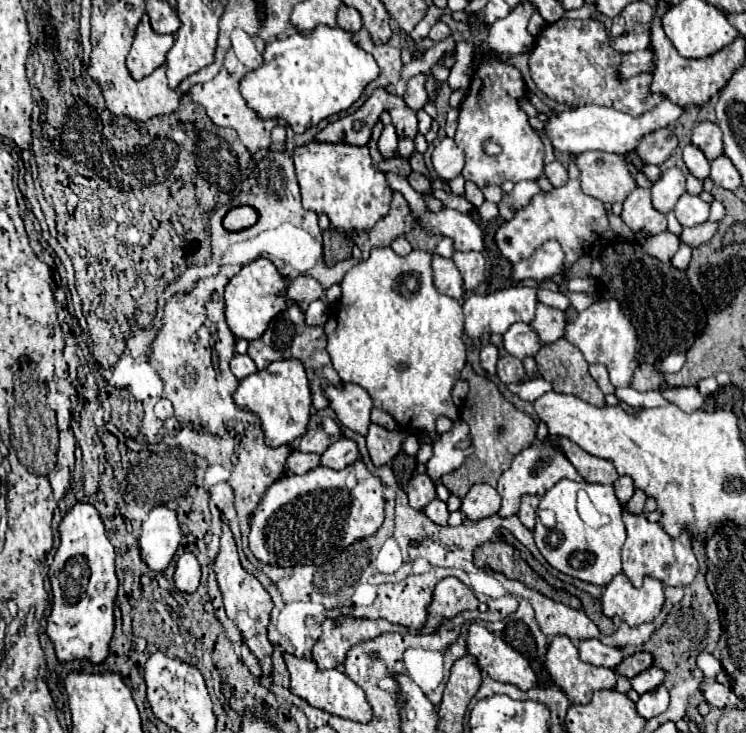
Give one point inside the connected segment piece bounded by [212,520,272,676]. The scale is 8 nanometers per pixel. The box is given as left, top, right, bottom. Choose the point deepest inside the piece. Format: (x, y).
(247, 604)

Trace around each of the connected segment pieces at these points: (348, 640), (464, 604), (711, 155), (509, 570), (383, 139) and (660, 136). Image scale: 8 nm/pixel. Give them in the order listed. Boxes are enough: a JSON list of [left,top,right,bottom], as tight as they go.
[[312,618,400,668],[424,576,482,634],[690,122,722,160],[474,540,562,602],[378,124,398,160],[634,128,676,166]]

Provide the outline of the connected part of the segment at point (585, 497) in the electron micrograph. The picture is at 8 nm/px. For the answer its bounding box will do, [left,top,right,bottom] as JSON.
[534,480,626,586]

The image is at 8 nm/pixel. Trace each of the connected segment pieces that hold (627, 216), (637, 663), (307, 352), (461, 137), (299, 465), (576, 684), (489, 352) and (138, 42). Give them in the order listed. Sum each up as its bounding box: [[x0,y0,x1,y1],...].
[[620,188,666,234],[616,652,652,678],[248,300,340,410],[454,56,544,188],[286,450,320,474],[546,636,616,704],[480,344,498,374],[126,22,174,80]]

